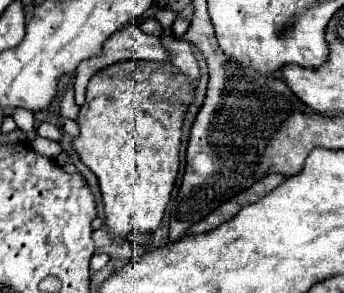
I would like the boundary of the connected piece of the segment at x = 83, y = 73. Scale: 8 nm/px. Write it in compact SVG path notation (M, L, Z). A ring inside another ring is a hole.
M125 25L113 37L107 39L99 57L83 61L83 65L79 65L79 69L75 71L75 103L83 105L87 83L97 71L129 59L169 61L169 53L161 45L159 37L143 33L137 25Z

